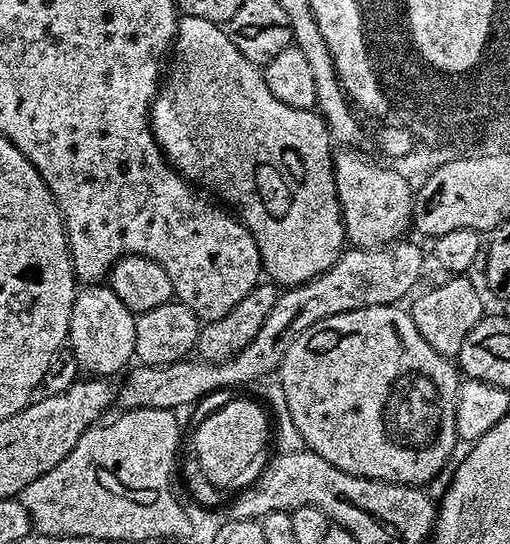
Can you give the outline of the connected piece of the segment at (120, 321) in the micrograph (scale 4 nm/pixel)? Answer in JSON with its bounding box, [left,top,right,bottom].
[68,284,137,380]

